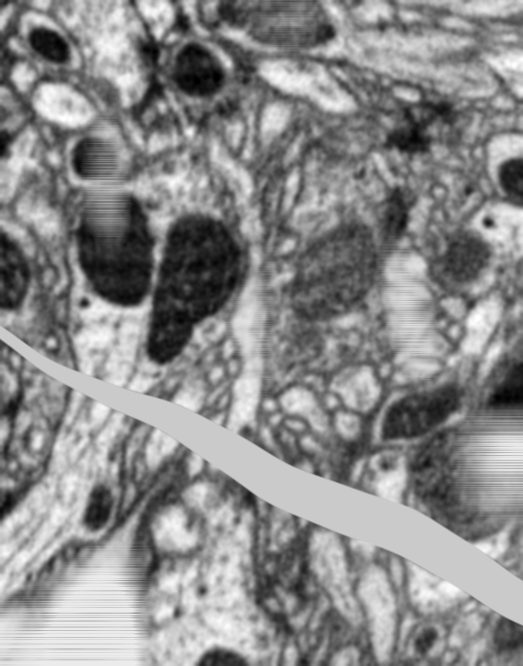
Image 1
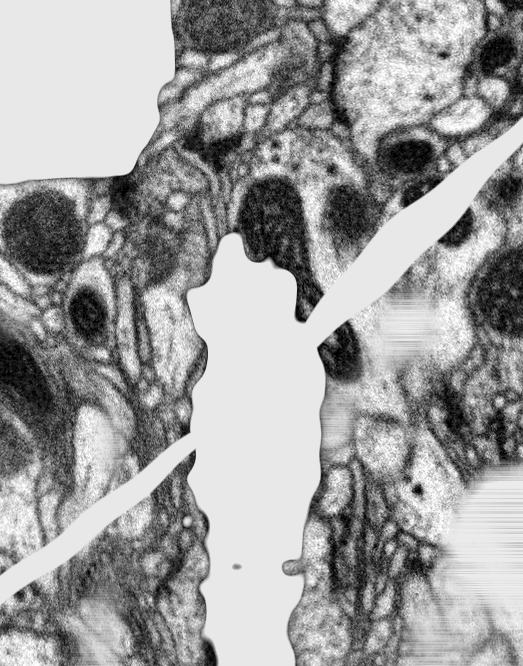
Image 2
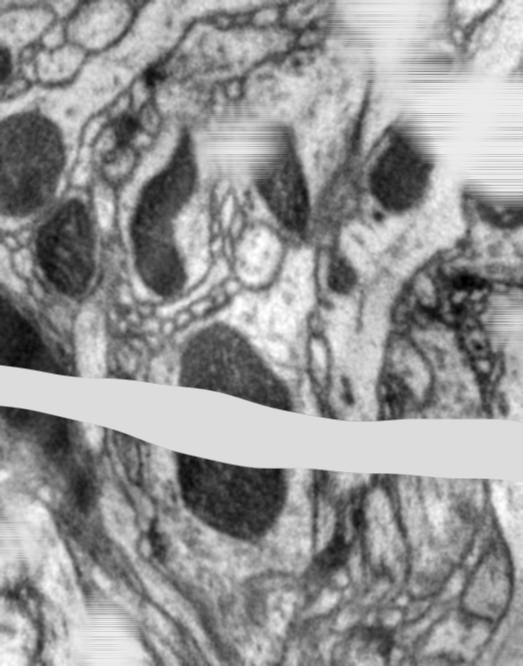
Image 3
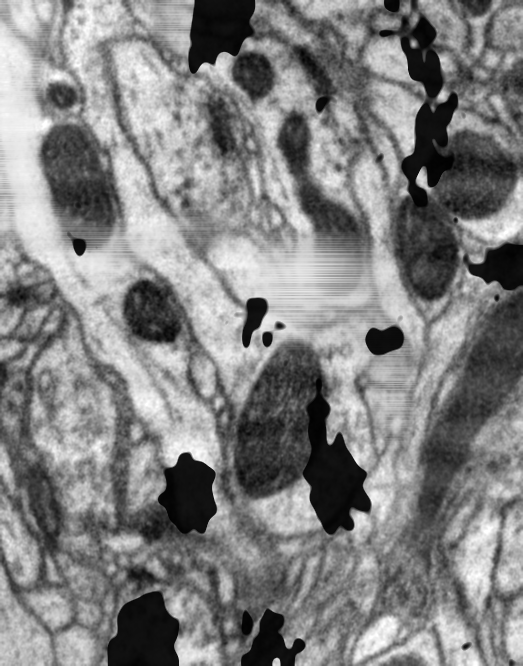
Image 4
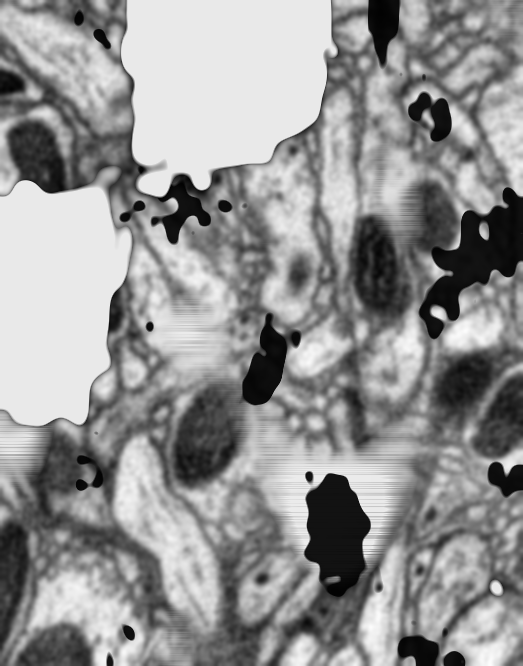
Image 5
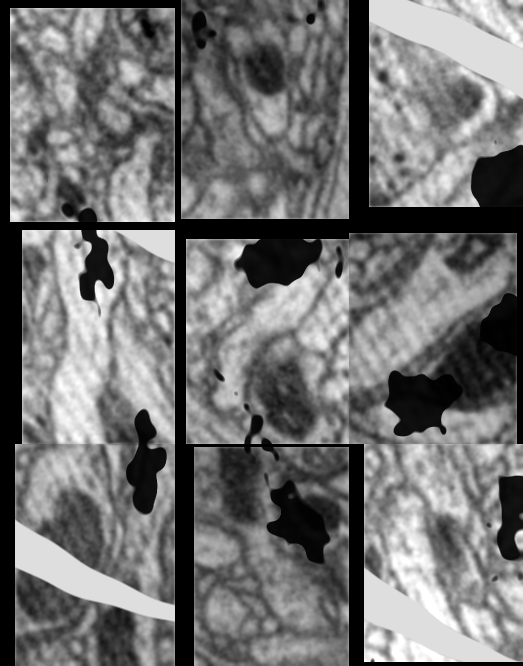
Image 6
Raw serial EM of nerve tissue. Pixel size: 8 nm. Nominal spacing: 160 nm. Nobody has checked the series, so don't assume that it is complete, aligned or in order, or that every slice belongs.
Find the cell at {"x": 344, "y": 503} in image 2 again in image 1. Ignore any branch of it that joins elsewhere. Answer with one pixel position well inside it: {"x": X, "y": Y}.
{"x": 172, "y": 530}

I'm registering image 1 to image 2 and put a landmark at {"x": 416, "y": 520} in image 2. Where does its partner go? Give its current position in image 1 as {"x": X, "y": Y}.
{"x": 67, "y": 536}

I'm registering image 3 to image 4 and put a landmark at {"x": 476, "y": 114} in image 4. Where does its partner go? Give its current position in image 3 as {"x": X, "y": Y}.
{"x": 19, "y": 100}

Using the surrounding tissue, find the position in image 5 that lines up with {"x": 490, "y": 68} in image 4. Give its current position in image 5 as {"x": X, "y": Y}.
{"x": 467, "y": 97}

